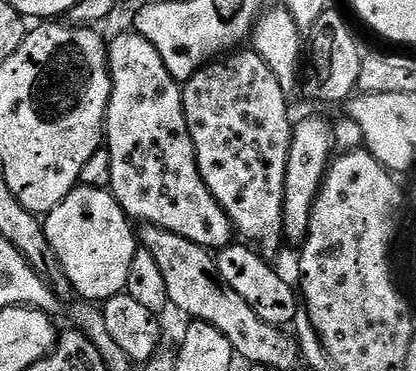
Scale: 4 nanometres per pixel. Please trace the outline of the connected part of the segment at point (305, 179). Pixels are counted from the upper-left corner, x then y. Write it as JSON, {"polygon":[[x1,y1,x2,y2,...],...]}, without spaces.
{"polygon":[[311,116,294,125,291,153,285,178,285,202,283,203,283,234,288,241,302,242,307,238,311,208,323,183,323,175,333,156,333,131,319,116]]}

